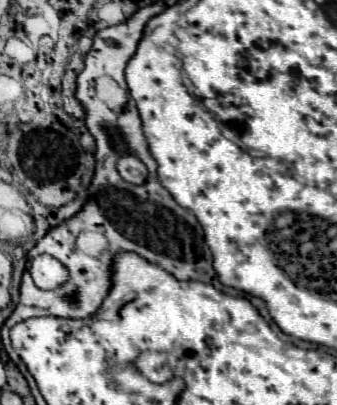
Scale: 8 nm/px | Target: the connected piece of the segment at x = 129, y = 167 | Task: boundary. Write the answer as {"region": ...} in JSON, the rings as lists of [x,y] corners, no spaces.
{"region":[[[127,153],[121,155],[117,163],[117,171],[131,185],[143,185],[143,181],[147,179],[147,167],[137,157],[131,157]]]}

